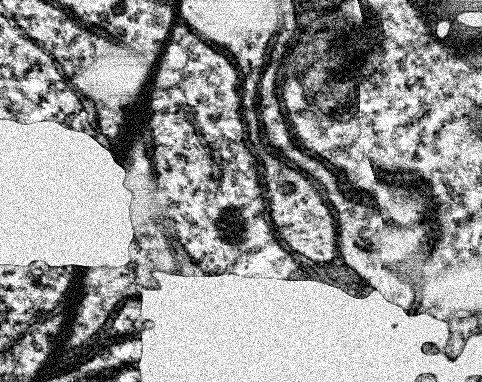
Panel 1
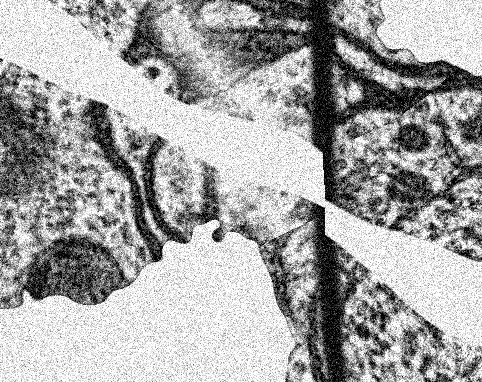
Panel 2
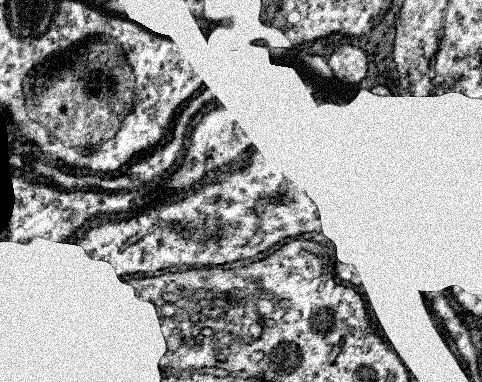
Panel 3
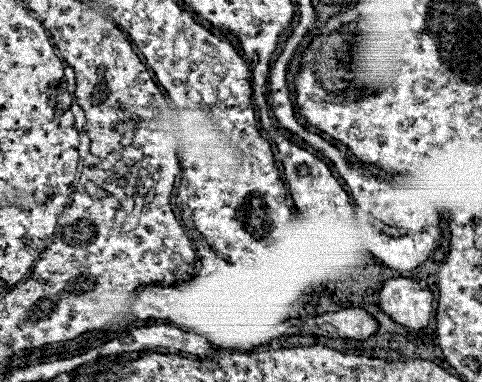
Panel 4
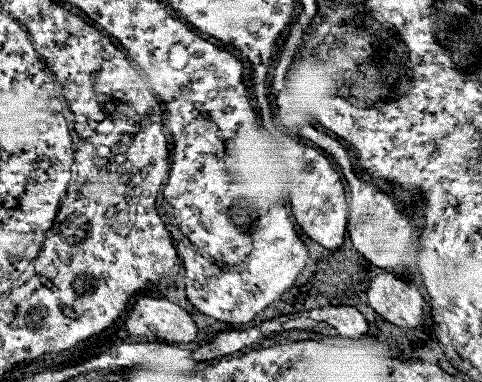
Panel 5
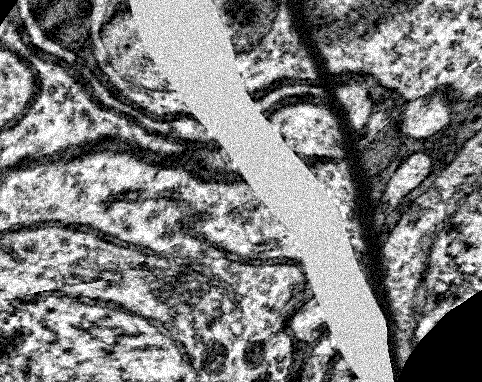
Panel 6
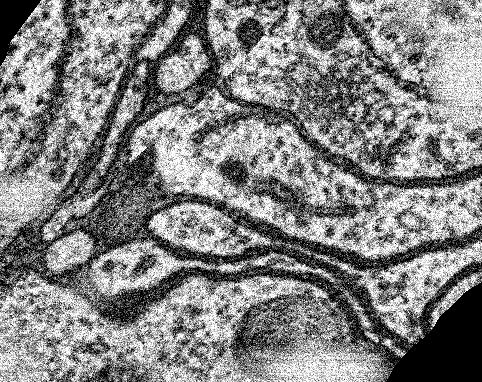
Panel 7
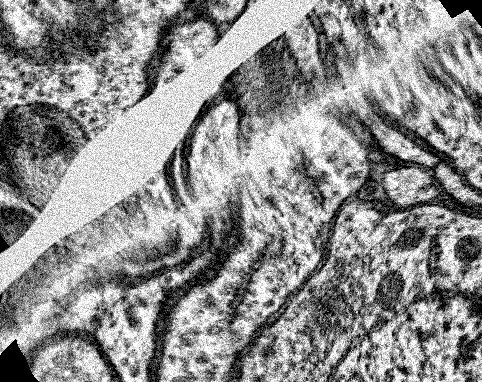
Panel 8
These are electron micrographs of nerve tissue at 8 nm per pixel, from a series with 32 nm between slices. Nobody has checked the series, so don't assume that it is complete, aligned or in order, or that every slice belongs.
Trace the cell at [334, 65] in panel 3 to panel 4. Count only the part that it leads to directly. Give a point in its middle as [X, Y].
[405, 300]

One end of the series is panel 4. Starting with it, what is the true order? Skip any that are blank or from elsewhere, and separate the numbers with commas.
4, 1, 5, 7, 2, 8, 6, 3

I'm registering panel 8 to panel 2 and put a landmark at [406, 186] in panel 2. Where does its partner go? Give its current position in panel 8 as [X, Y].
[386, 289]

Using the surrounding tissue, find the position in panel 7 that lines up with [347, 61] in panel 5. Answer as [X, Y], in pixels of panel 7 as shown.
[301, 324]

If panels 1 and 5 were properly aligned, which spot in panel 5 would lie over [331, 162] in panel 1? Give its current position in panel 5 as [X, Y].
[347, 139]

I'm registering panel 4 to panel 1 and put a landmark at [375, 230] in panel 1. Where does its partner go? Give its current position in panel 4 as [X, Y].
[383, 206]

